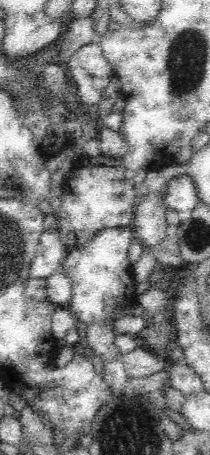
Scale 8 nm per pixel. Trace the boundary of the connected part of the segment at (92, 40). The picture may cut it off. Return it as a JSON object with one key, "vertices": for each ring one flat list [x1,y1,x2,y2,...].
{"vertices":[[83,17,83,19,74,18,68,25,67,30,61,35,61,51,58,59,69,63,70,57,81,49,84,45,97,44,99,36,96,36,94,30,94,20,92,17]]}

